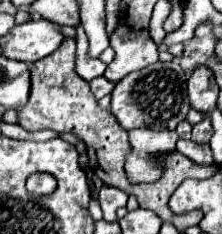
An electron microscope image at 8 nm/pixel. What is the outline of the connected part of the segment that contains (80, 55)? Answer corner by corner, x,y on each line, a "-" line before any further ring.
82,25
75,27
77,43
77,74
83,80
93,80
95,76
101,76
105,72
105,64
101,60
91,60
87,58
87,36

